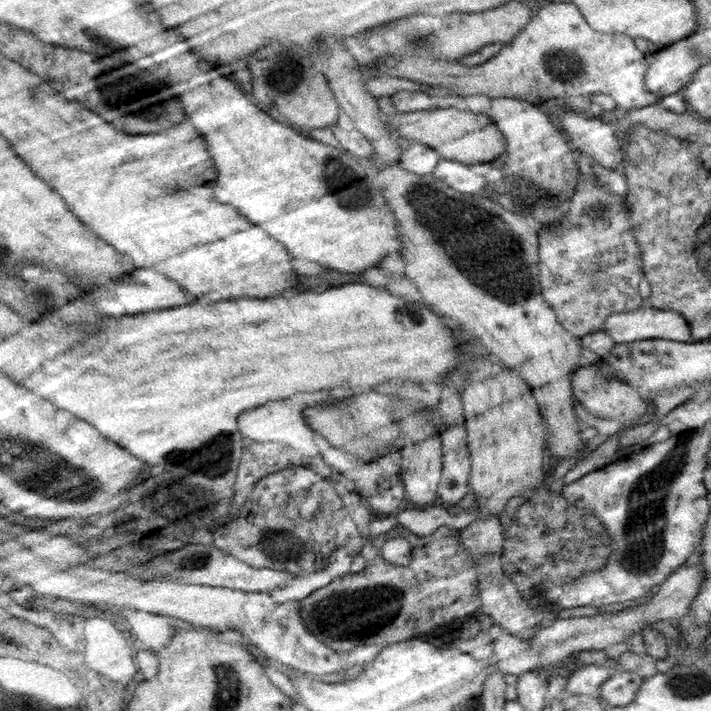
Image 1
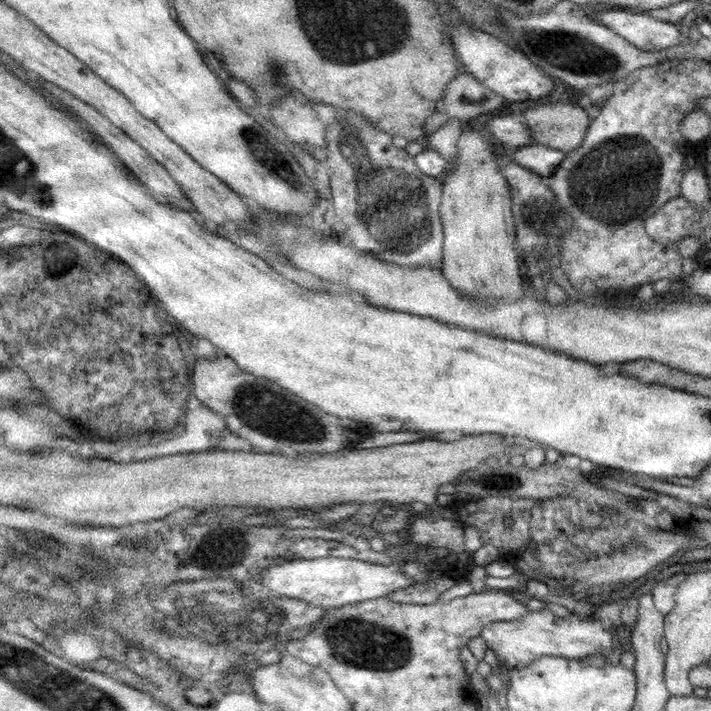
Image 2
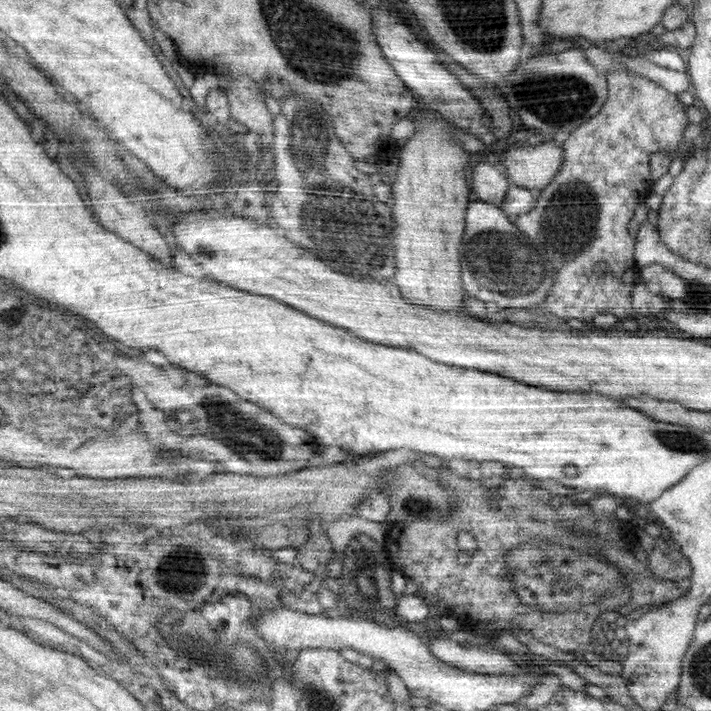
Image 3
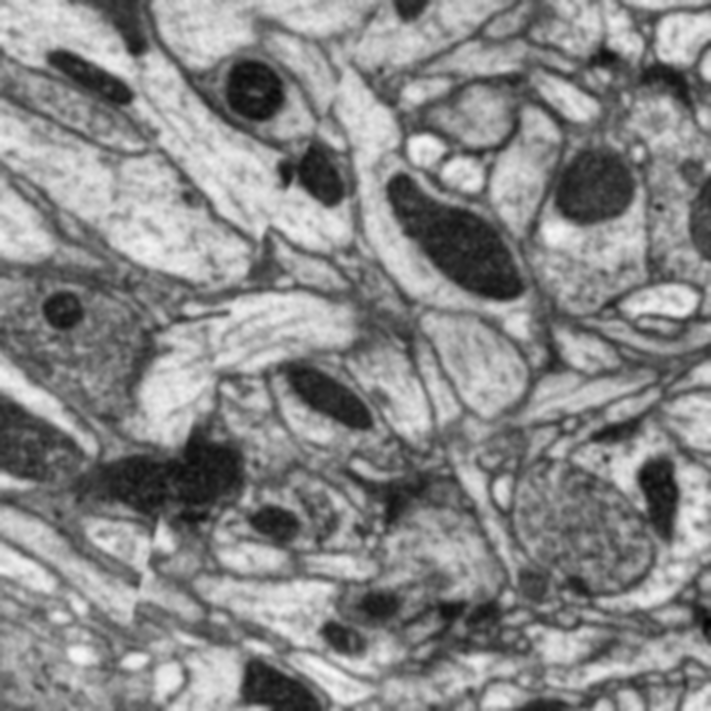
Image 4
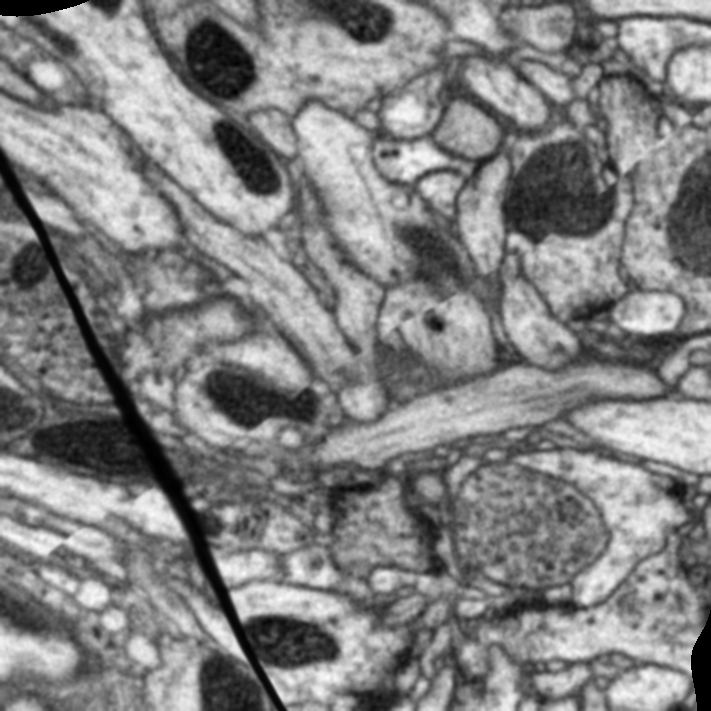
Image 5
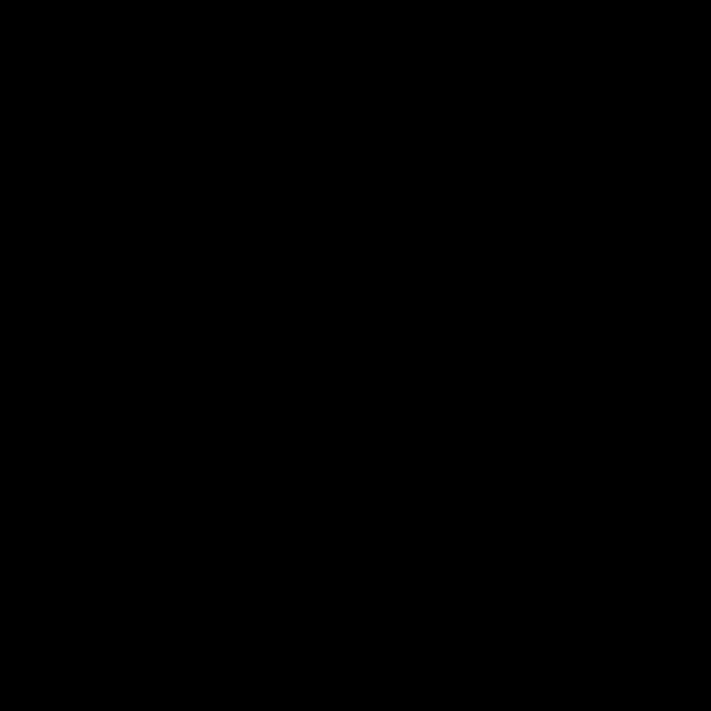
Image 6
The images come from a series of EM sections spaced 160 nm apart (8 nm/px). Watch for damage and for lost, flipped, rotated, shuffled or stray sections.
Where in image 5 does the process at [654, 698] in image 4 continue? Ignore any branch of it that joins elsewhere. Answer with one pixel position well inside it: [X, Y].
[593, 705]

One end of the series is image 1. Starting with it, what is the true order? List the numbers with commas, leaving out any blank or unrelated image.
1, 4, 5, 2, 3

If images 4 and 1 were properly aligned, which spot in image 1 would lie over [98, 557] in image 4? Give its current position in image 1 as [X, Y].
[106, 558]

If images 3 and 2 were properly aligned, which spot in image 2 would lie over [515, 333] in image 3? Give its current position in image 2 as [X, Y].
[561, 292]

